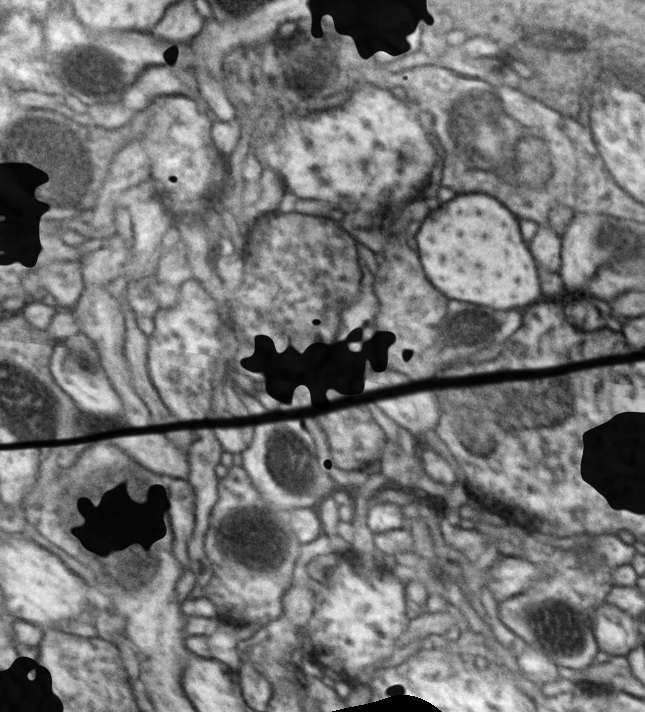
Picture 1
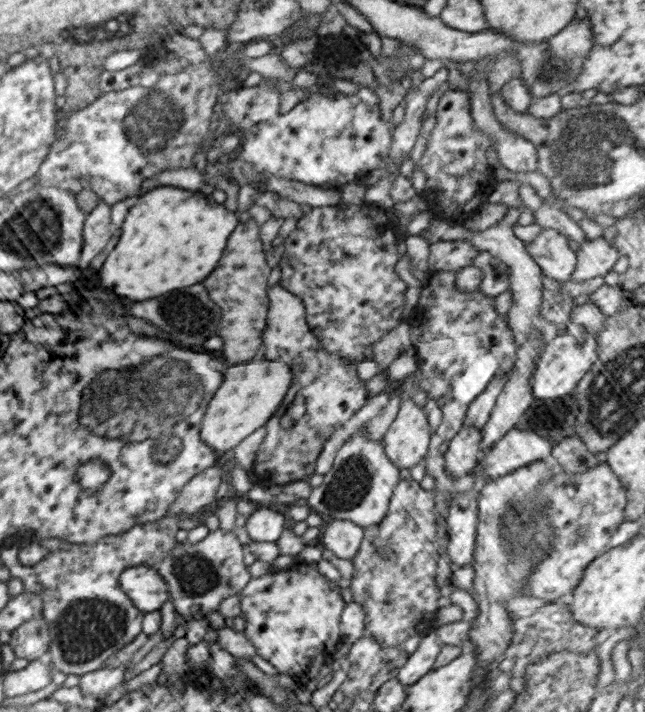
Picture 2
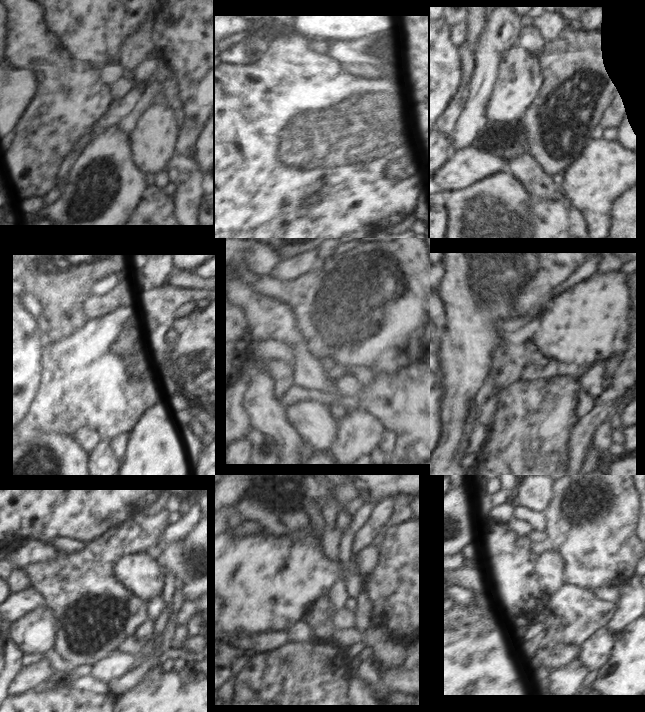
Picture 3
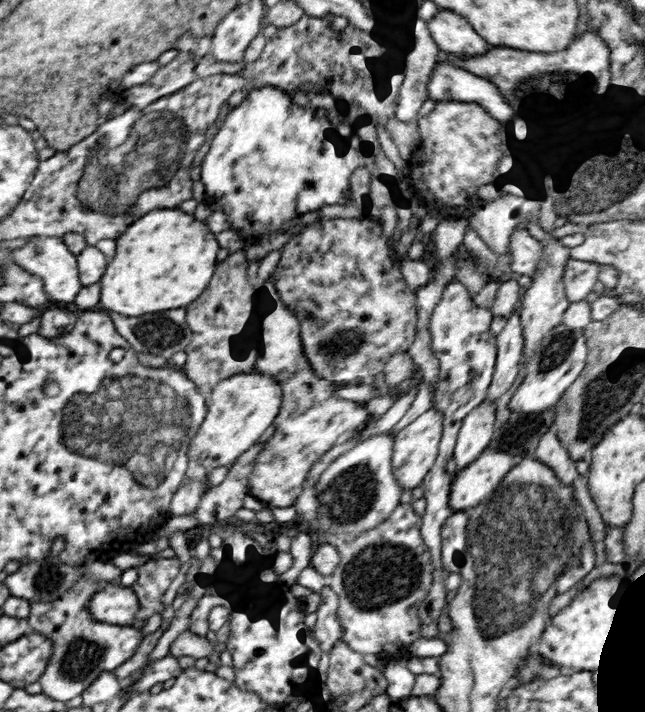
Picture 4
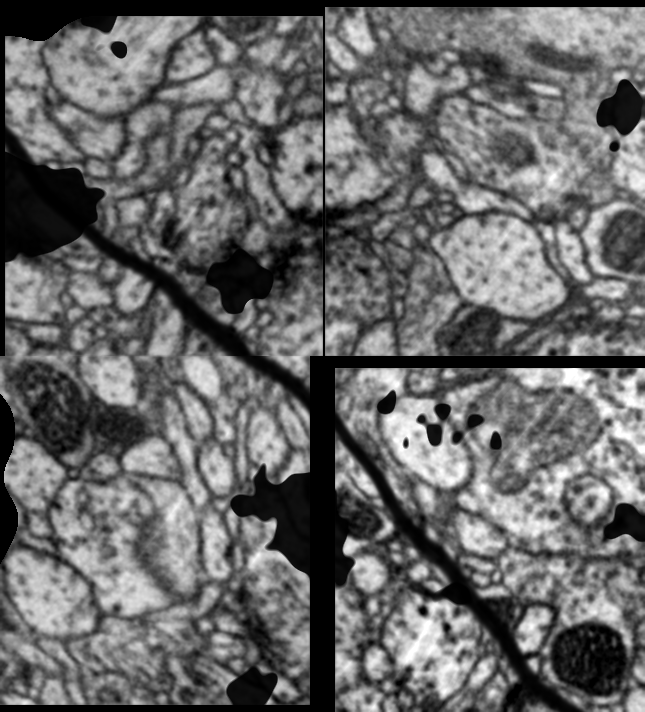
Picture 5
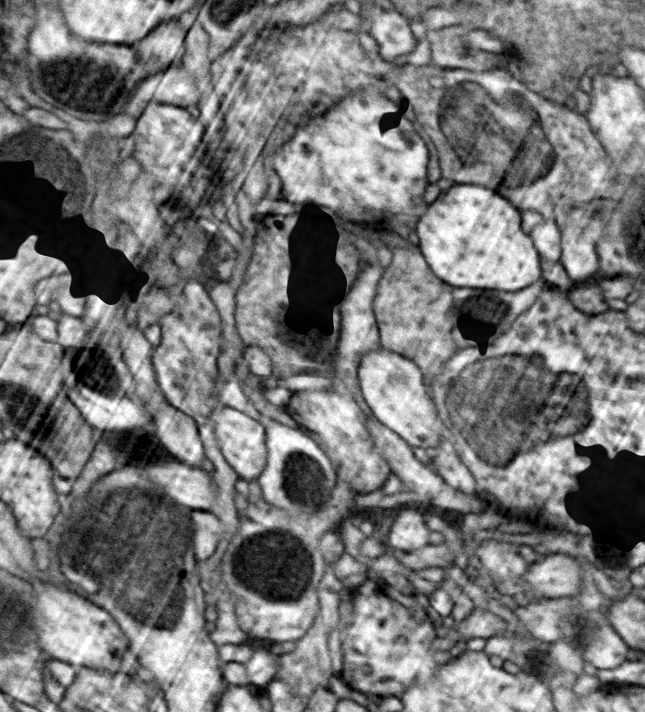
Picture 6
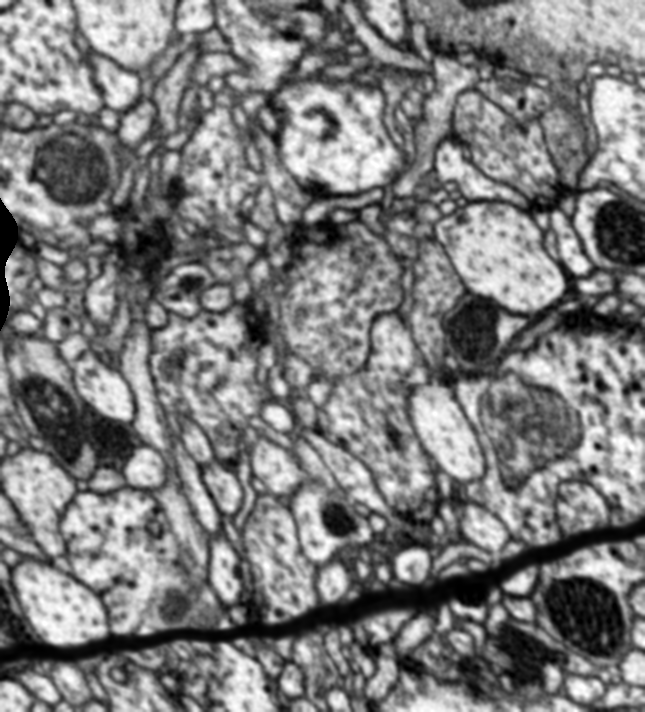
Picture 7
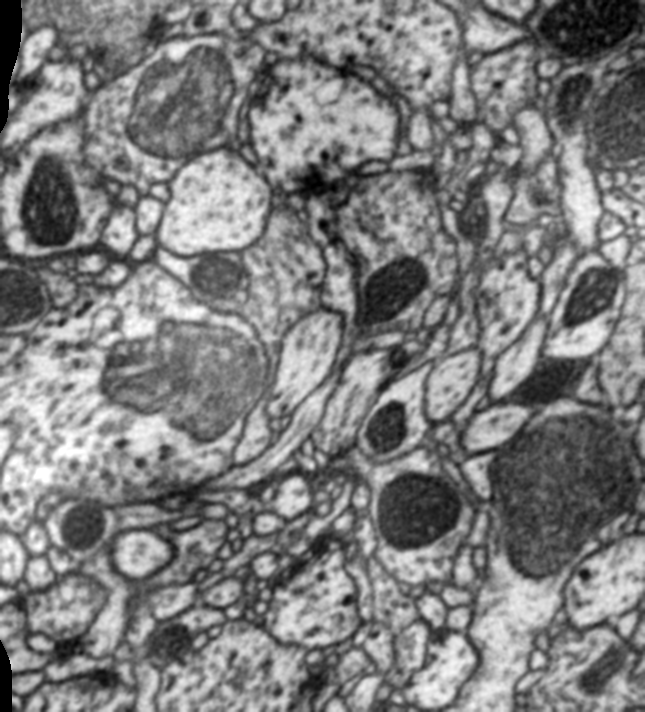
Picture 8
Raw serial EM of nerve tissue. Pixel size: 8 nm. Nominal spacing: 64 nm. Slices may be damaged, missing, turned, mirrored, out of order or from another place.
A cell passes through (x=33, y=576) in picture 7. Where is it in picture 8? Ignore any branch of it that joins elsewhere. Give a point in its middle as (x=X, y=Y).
(x=611, y=581)

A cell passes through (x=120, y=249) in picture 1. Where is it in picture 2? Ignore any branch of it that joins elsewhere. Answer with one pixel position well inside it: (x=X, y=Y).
(x=553, y=255)

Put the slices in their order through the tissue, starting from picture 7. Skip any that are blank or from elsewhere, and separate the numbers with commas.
7, 5, 2, 3, 1, 4, 6, 8

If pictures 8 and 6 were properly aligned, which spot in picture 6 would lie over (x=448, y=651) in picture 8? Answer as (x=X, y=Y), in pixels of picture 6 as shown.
(x=250, y=707)

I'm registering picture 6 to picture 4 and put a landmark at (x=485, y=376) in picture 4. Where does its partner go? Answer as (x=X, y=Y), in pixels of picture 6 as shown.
(x=167, y=383)

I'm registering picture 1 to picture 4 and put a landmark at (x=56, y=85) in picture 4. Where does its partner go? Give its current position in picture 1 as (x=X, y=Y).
(x=567, y=42)

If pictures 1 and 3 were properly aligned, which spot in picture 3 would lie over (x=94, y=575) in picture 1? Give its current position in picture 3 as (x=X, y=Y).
(x=523, y=312)

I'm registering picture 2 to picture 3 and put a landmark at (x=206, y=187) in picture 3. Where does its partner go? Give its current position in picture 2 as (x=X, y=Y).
(x=458, y=485)

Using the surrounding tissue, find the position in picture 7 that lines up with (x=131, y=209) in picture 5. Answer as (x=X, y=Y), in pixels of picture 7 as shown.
(x=137, y=166)

